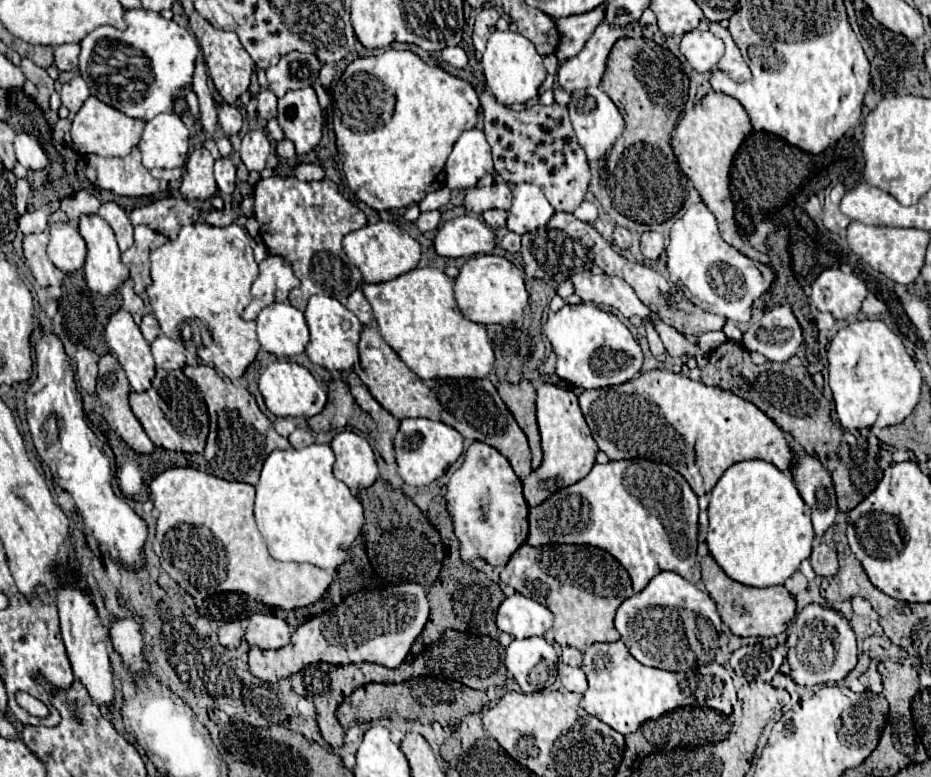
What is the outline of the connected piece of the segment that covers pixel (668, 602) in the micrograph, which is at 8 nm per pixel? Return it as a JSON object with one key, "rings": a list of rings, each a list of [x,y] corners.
{"rings":[[[659,572],[639,594],[633,594],[617,608],[615,628],[631,656],[641,664],[669,672],[687,672],[715,660],[721,618],[707,592],[675,572]]]}

